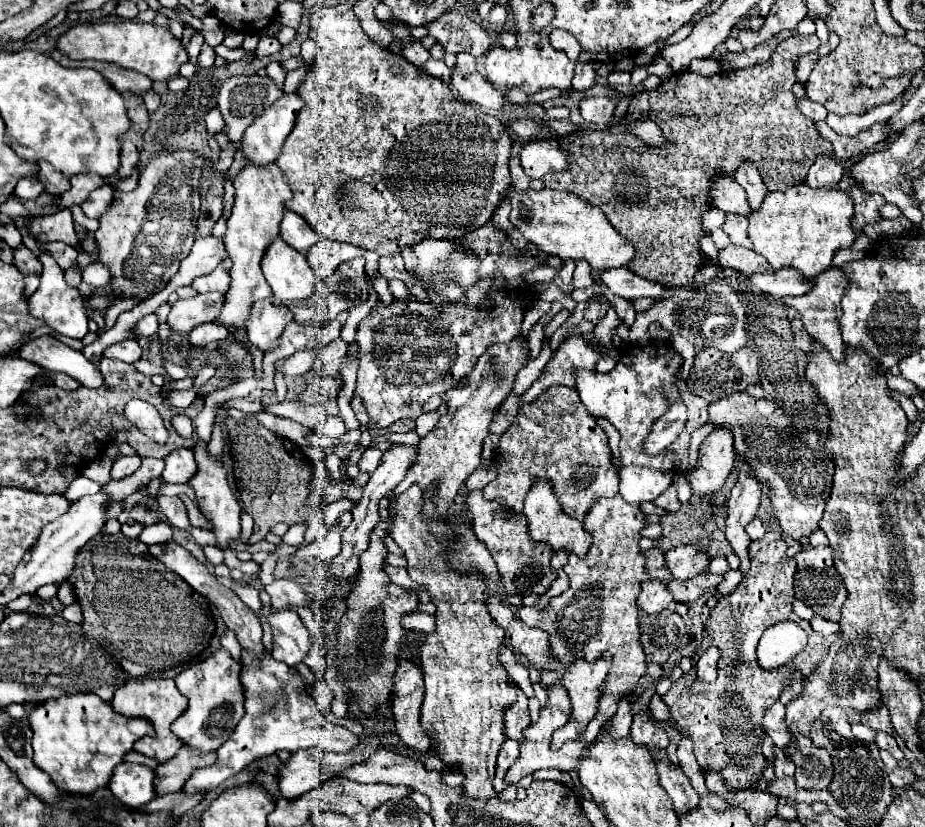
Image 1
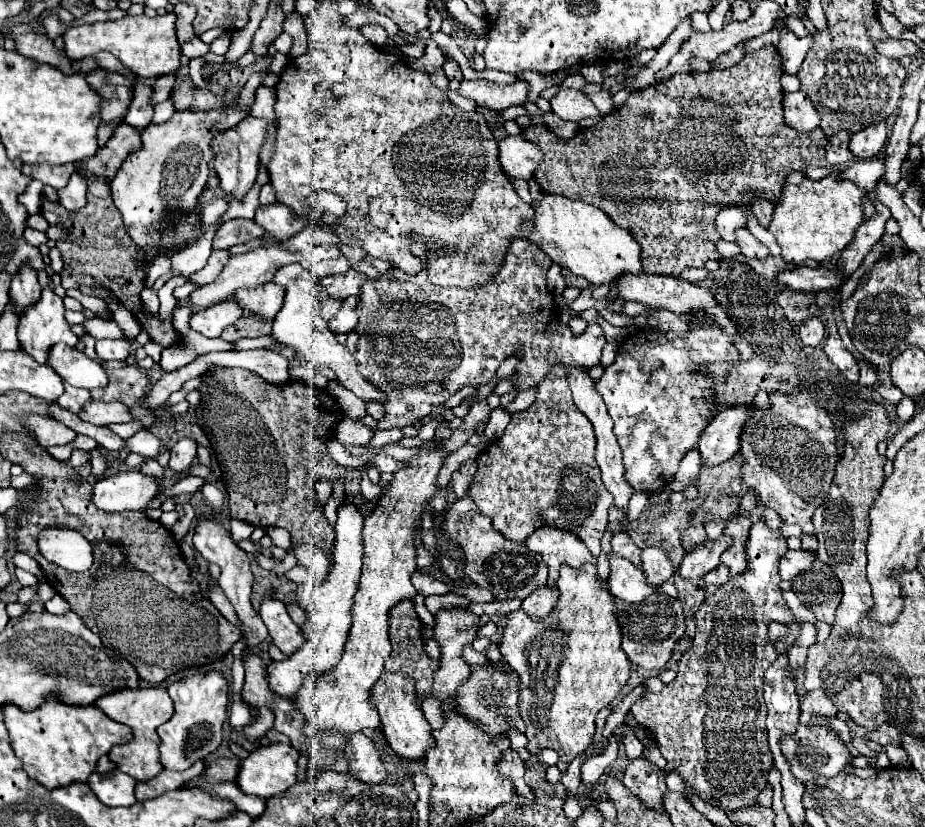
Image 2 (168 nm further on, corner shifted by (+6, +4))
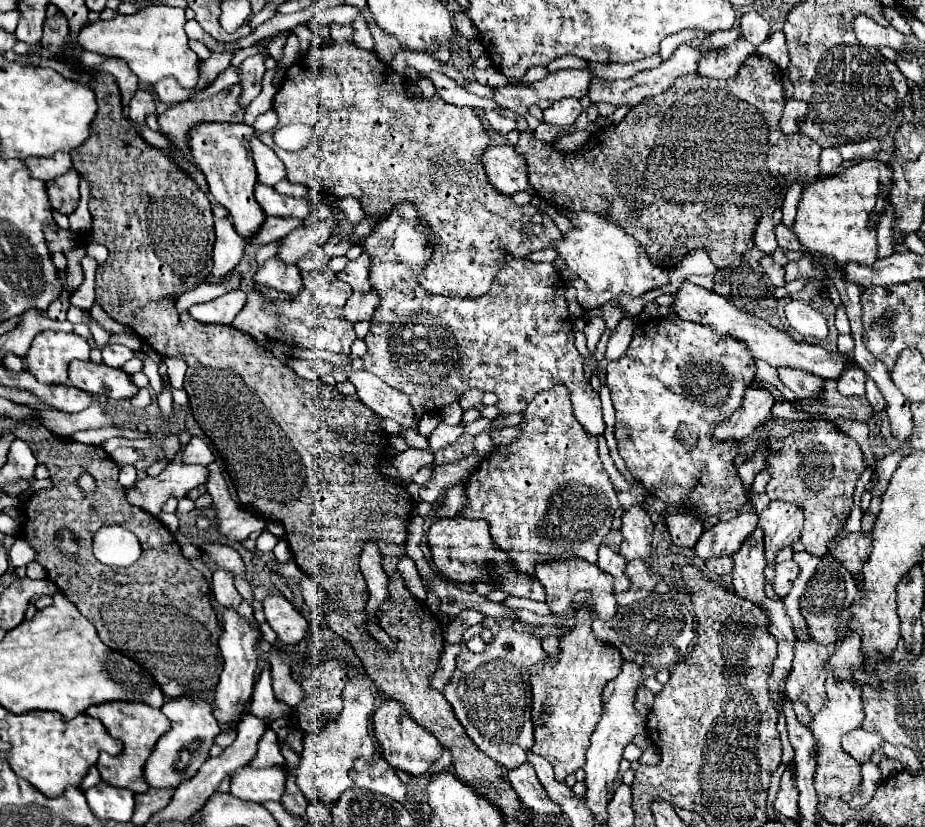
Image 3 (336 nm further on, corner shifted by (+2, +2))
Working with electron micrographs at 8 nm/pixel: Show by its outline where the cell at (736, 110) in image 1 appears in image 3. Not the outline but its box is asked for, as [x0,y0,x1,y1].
[514,58,822,270]

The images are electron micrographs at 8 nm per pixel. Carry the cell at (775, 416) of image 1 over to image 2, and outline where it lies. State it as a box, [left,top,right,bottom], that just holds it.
[740,390,838,534]

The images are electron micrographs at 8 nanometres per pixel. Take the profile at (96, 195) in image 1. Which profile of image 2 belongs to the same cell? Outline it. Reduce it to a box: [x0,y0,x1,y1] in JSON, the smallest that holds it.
[58,174,88,210]

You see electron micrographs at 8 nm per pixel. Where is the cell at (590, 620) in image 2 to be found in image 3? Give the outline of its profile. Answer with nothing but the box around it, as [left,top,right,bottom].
[530,608,622,782]

